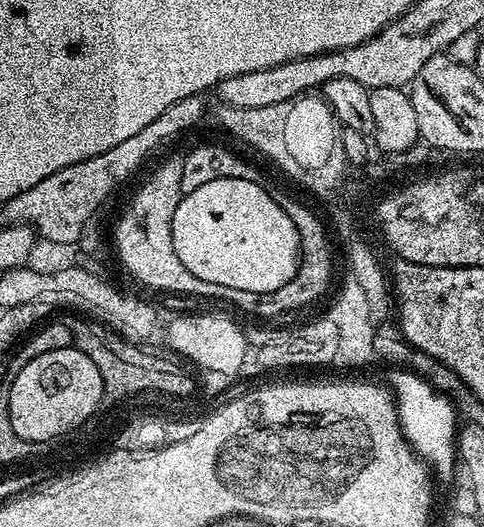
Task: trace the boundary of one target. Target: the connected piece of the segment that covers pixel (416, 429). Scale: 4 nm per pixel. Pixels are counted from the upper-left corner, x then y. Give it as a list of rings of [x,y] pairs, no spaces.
[[[390,367],[385,370],[382,383],[391,391],[399,427],[403,437],[410,444],[415,454],[430,468],[434,481],[439,485],[452,485],[455,465],[457,463],[457,431],[459,423],[450,400],[435,392],[425,379],[410,370]]]

